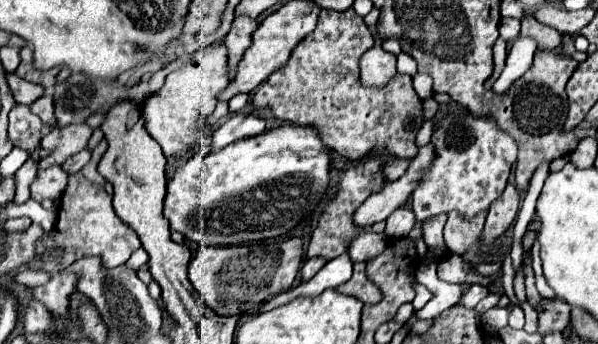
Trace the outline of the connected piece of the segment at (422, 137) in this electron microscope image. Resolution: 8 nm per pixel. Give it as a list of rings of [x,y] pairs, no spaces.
[[[435,119],[427,121],[419,131],[417,131],[417,137],[415,137],[415,143],[421,147],[421,145],[427,145],[429,139],[431,139],[431,133],[433,133],[433,125],[435,125]]]

